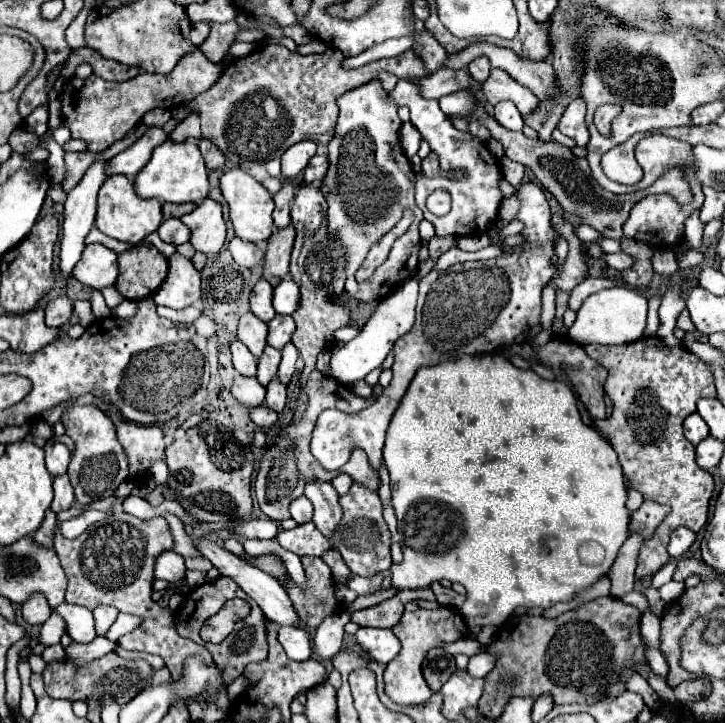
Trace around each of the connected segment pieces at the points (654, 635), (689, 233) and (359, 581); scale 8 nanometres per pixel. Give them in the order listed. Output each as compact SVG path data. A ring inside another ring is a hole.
M645 611L641 617L641 639L645 643L645 657L649 661L649 667L657 675L667 677L669 665L661 651L661 619L651 611Z
M695 211L685 223L685 237L689 241L691 251L701 251L703 245L703 223L699 221L699 211Z
M379 573L379 575L375 575L375 577L371 577L371 579L367 579L367 577L359 577L359 575L353 575L353 577L347 581L347 587L349 587L349 589L353 589L357 595L373 593L373 591L375 591L375 587L379 587L379 585L381 585L383 575L385 575L385 573Z

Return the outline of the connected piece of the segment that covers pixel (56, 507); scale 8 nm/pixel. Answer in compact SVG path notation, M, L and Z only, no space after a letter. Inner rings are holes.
M67 473L63 475L57 475L53 479L53 491L55 491L55 497L53 497L53 503L51 503L51 509L55 513L63 511L63 509L69 509L75 501L75 495L73 495L73 487L69 483L69 477Z

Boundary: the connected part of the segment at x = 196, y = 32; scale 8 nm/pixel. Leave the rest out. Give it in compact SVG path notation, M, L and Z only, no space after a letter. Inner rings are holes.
M203 21L203 23L195 23L193 25L193 31L191 31L191 39L193 39L193 45L199 47L209 35L209 25Z

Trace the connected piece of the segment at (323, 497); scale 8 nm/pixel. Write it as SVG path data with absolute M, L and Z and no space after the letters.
M309 483L305 487L305 497L313 503L315 507L315 515L313 515L313 523L317 525L317 529L325 535L325 537L333 537L333 533L337 531L337 525L343 519L343 509L339 505L339 495L333 489L331 483Z

